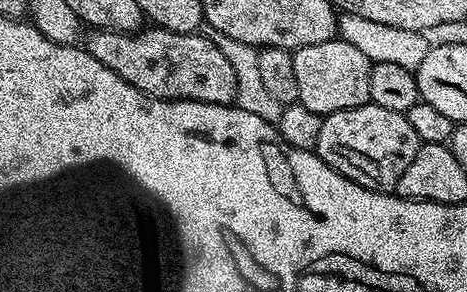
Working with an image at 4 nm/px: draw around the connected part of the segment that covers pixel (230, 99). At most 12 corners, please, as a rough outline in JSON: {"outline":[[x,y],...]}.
{"outline":[[92,30],[85,49],[154,99],[234,104],[203,33]]}

